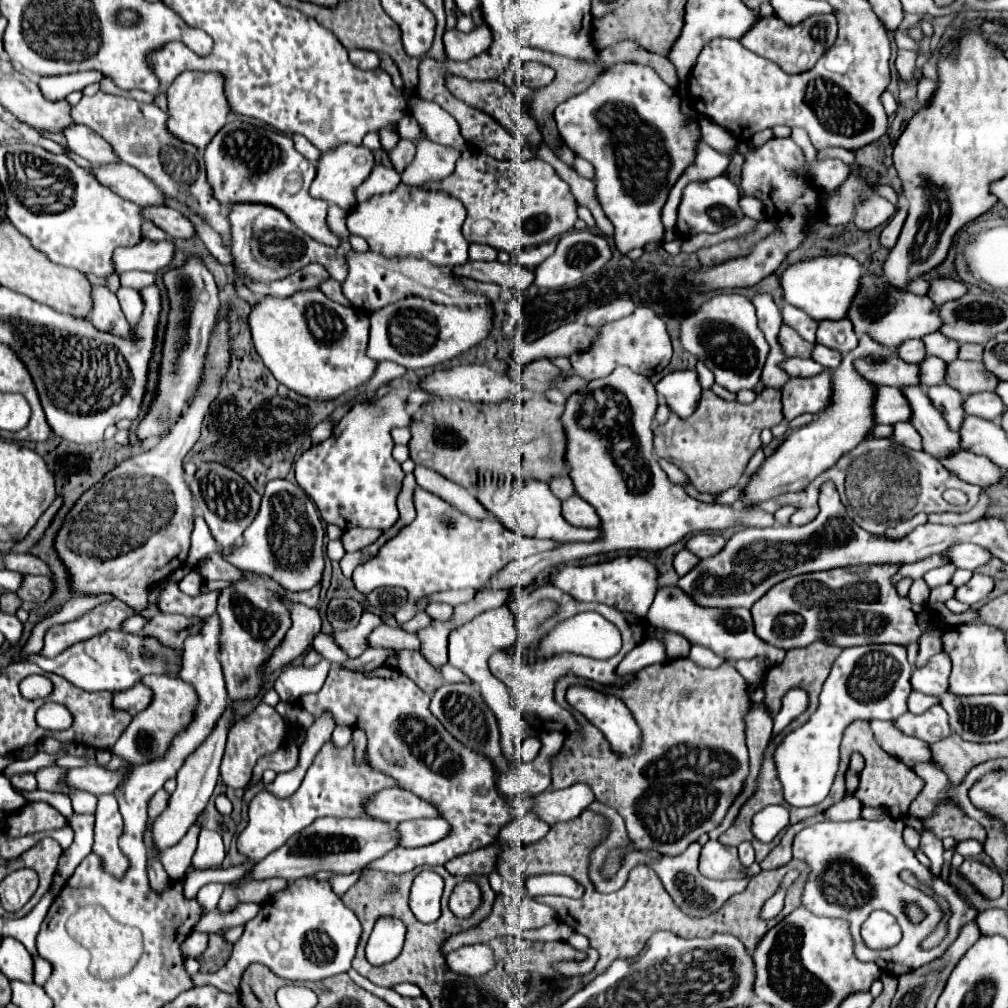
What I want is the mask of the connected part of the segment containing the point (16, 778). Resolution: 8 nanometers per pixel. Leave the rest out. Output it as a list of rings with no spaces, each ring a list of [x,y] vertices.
[[[26,772],[26,774],[14,774],[10,778],[10,782],[12,782],[12,786],[22,788],[22,790],[36,790],[36,778],[30,772]]]

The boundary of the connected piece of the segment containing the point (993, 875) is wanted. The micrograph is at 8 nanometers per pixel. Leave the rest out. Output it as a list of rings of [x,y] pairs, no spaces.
[[[966,860],[960,866],[960,874],[964,878],[968,878],[986,898],[990,898],[990,900],[1000,898],[1000,894],[1002,894],[1002,876],[994,868],[986,866],[980,860]]]

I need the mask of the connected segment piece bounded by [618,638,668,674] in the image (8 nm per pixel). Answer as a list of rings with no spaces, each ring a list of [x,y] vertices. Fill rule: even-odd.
[[[648,638],[646,642],[638,644],[618,666],[618,672],[620,674],[634,674],[638,672],[640,668],[644,666],[650,666],[650,664],[656,664],[656,662],[664,662],[668,660],[666,656],[666,648],[660,640],[652,640]]]

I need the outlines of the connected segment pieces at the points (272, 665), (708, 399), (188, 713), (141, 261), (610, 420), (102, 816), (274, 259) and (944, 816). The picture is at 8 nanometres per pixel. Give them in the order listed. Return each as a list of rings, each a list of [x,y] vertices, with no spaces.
[[[276,596],[276,598],[282,600],[284,604],[288,604],[290,616],[292,616],[292,628],[288,630],[284,642],[276,648],[272,658],[266,662],[264,670],[268,674],[272,674],[274,670],[278,670],[278,668],[290,664],[294,658],[298,658],[312,644],[314,636],[322,628],[322,618],[320,618],[318,608],[310,608],[310,606],[304,606],[300,602],[284,600],[280,596]]]
[[[764,388],[752,404],[726,402],[712,390],[702,390],[700,404],[690,418],[670,418],[654,428],[654,448],[660,458],[674,462],[698,492],[724,492],[738,484],[748,460],[762,446],[760,432],[782,422],[780,390]]]
[[[144,676],[142,684],[146,684],[154,690],[154,700],[152,700],[150,708],[146,708],[144,712],[136,714],[132,718],[130,726],[124,730],[120,740],[114,744],[114,748],[110,748],[112,754],[116,754],[132,764],[144,764],[144,762],[152,762],[156,758],[162,758],[168,752],[172,738],[176,734],[180,734],[182,730],[186,730],[188,722],[192,722],[194,712],[196,712],[196,702],[198,702],[196,690],[192,690],[192,686],[188,686],[188,682],[184,682],[178,676],[176,678],[172,678],[172,676]]]
[[[142,240],[132,248],[116,248],[114,250],[114,266],[116,272],[122,274],[126,270],[144,270],[144,272],[158,272],[166,268],[174,258],[176,244],[172,240],[166,242],[152,242]]]
[[[620,366],[606,378],[592,380],[588,388],[568,396],[562,424],[568,436],[566,464],[574,482],[576,494],[592,504],[602,520],[602,536],[594,542],[560,544],[556,550],[534,554],[524,560],[510,562],[484,590],[508,590],[516,586],[530,586],[546,568],[568,564],[590,554],[614,550],[664,550],[690,532],[724,530],[736,524],[766,528],[776,520],[764,510],[736,510],[716,502],[700,502],[674,486],[660,468],[652,448],[652,418],[658,408],[654,384]]]
[[[114,794],[100,796],[96,808],[92,852],[100,858],[104,870],[108,870],[108,874],[112,874],[114,878],[122,878],[130,866],[128,856],[124,856],[118,846],[118,838],[122,832],[124,832],[124,824],[118,812],[116,796]]]
[[[236,202],[230,206],[230,224],[232,224],[232,266],[234,272],[230,274],[230,288],[234,282],[272,282],[278,278],[284,278],[300,268],[304,268],[310,262],[320,262],[332,278],[338,282],[344,282],[348,274],[346,258],[338,248],[324,246],[316,240],[312,240],[308,234],[304,234],[300,228],[296,228],[284,212],[276,210],[268,204],[246,204]]]
[[[942,804],[936,808],[936,812],[924,820],[926,828],[932,830],[938,838],[946,838],[952,836],[956,842],[974,838],[978,842],[986,842],[986,830],[984,826],[980,826],[976,820],[968,818],[960,808],[952,806],[952,804]]]

